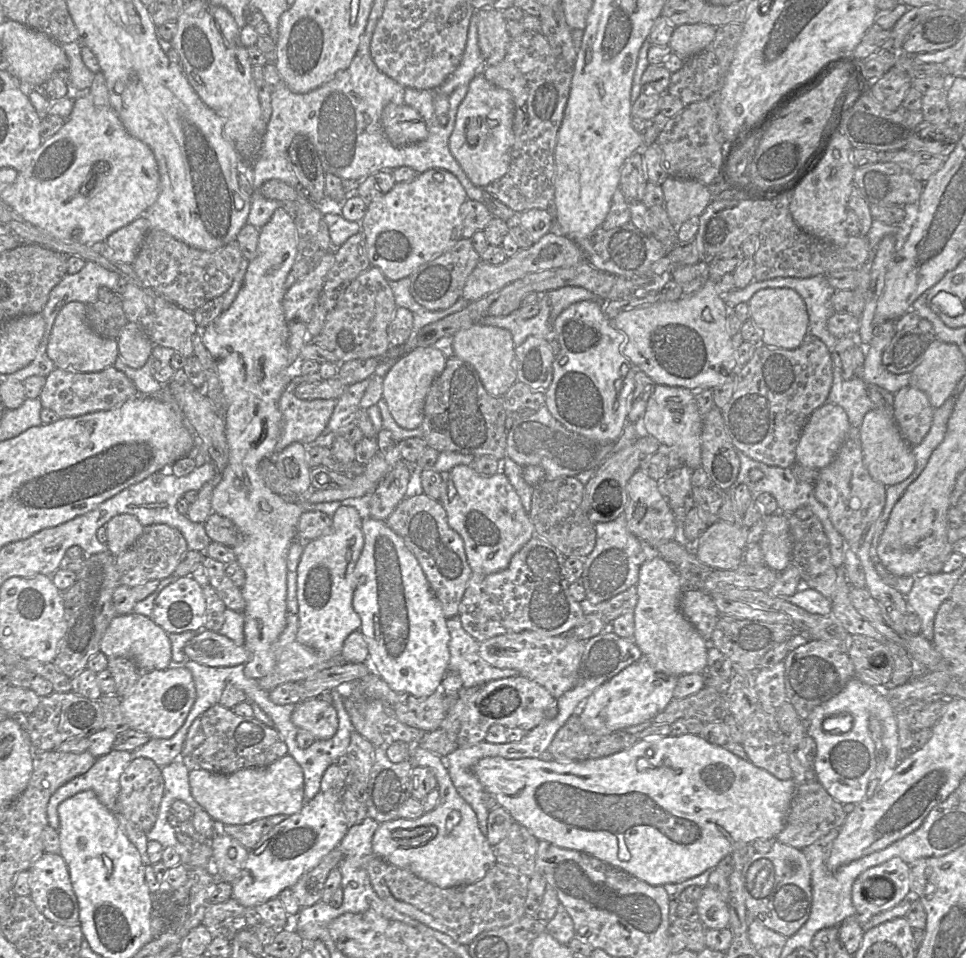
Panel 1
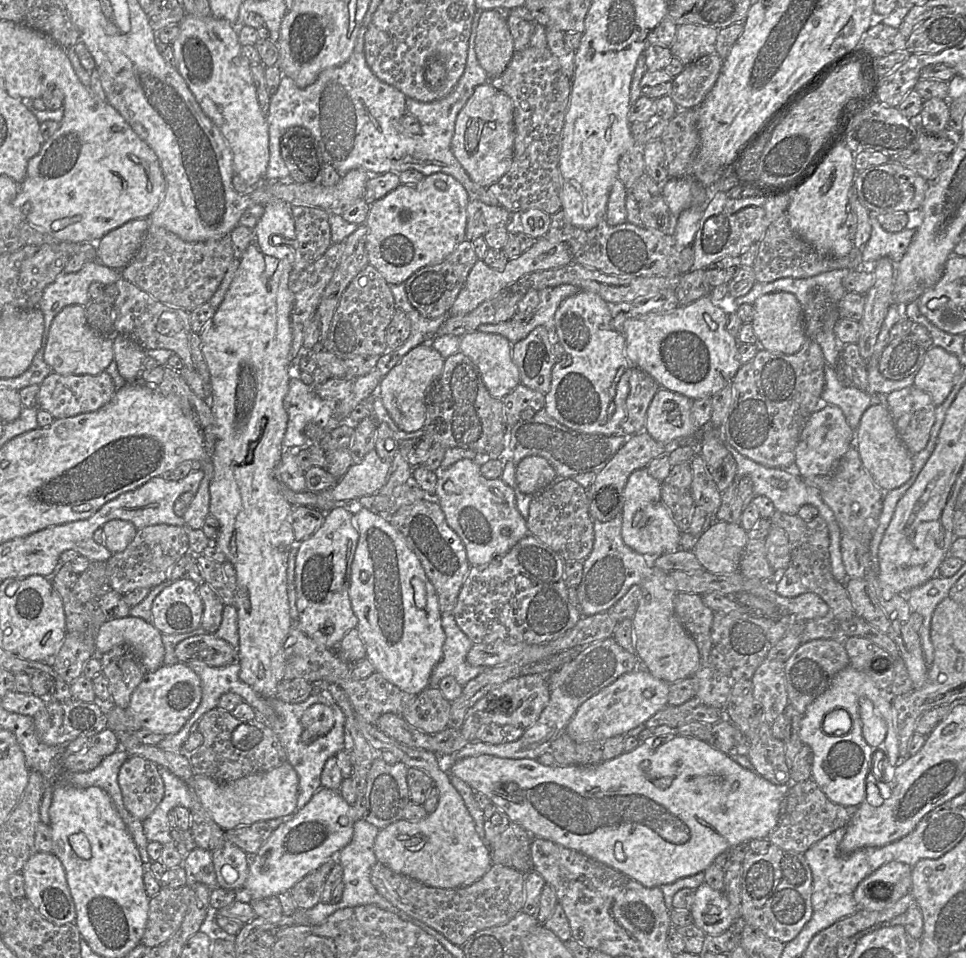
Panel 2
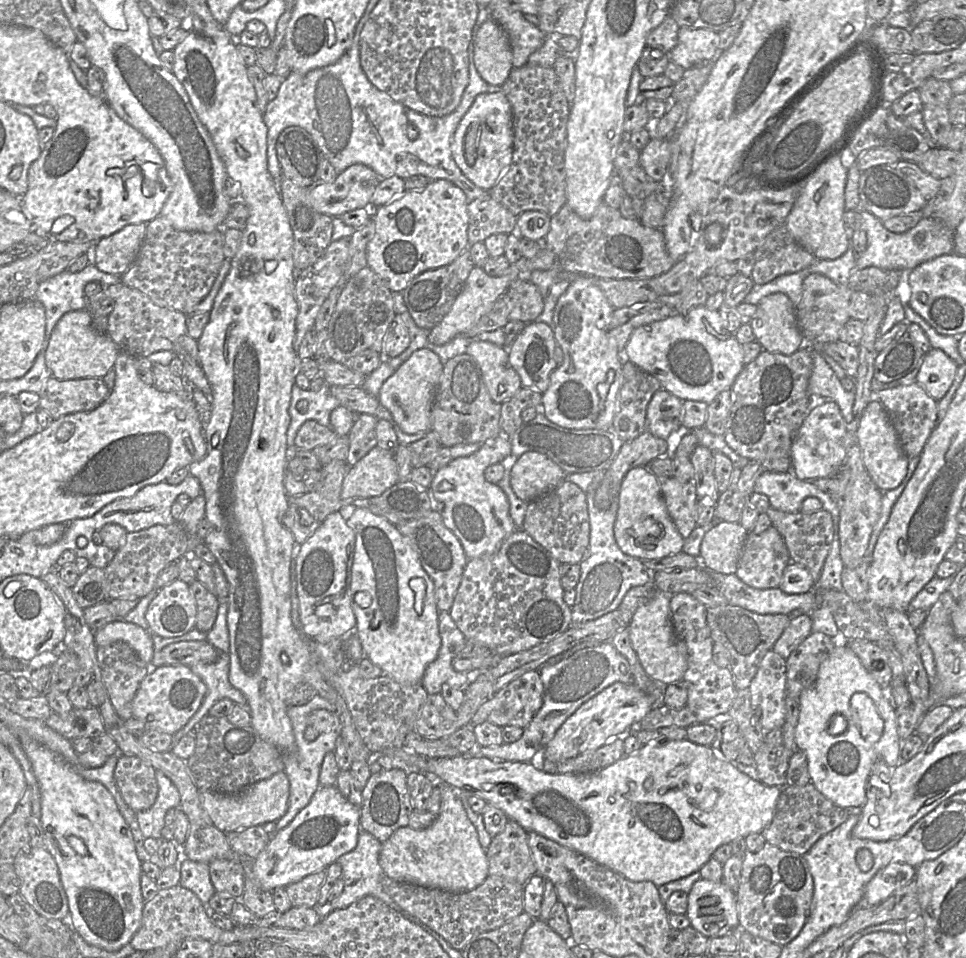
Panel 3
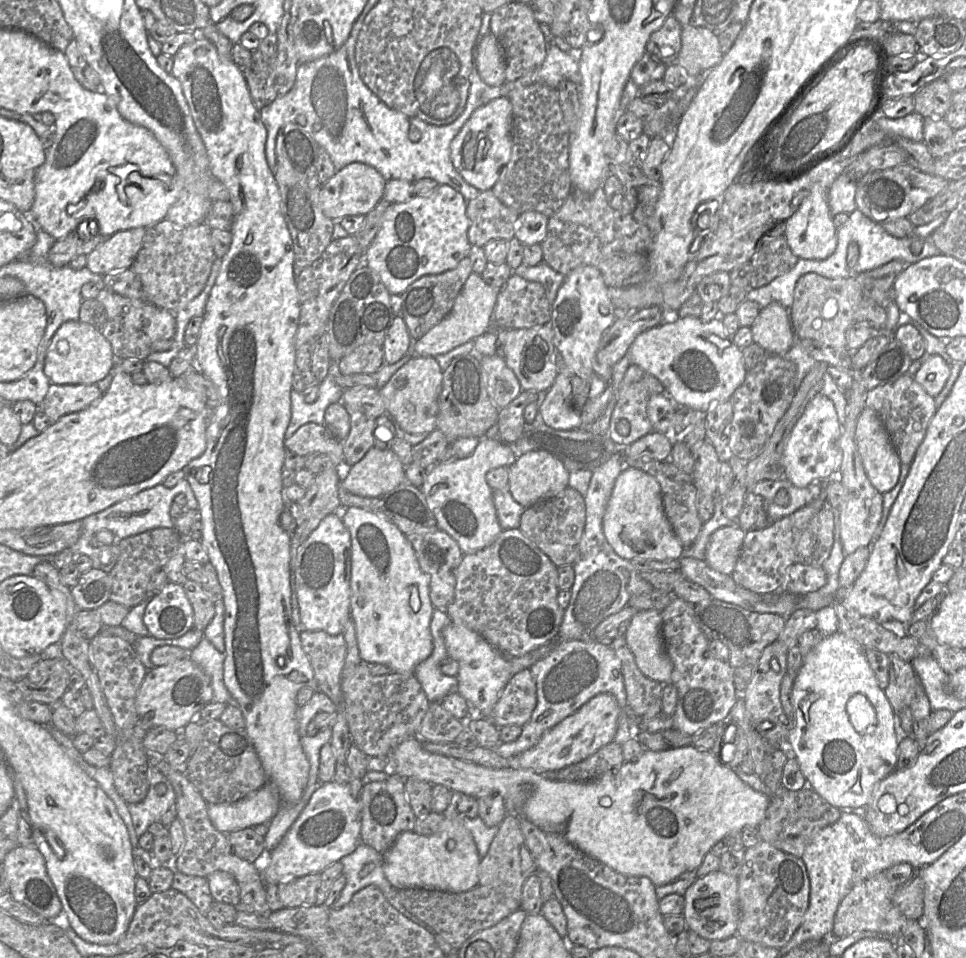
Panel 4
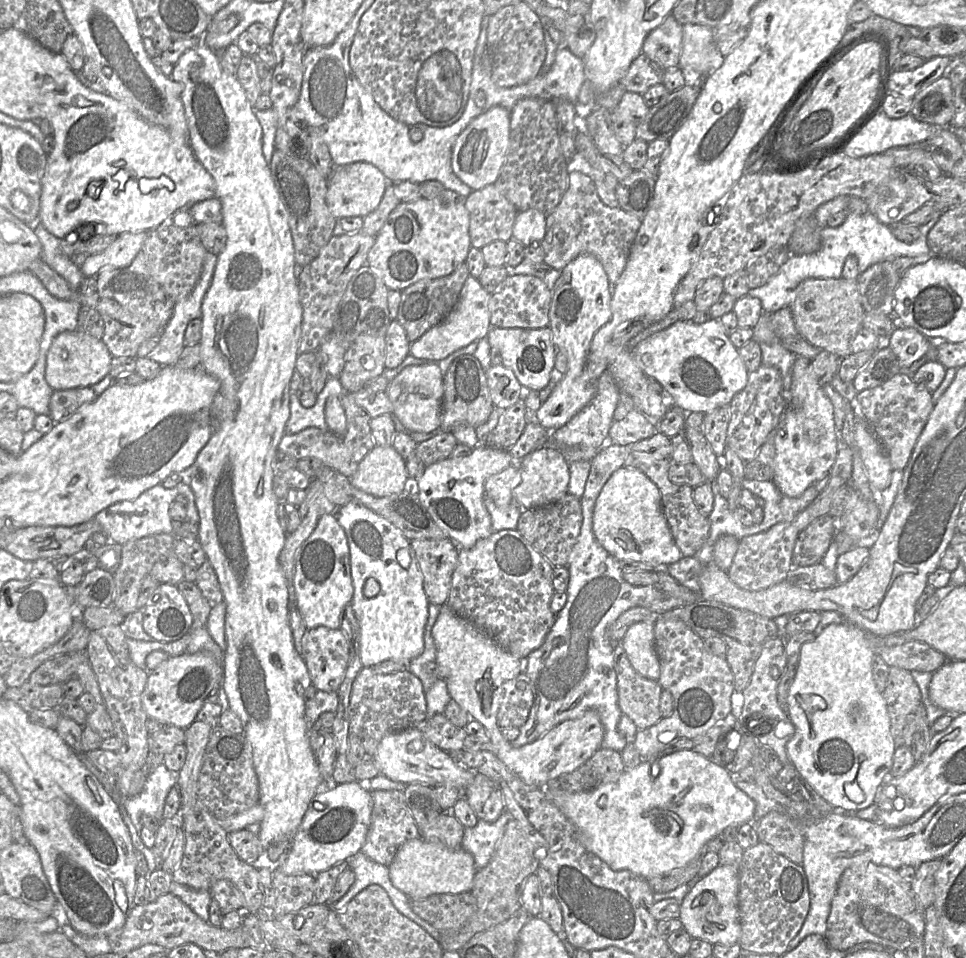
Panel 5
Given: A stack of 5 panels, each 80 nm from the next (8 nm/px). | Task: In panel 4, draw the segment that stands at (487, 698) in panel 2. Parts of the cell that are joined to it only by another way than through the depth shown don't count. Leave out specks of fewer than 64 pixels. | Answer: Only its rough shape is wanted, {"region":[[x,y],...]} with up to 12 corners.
{"region":[[530,669],[513,674],[490,721],[526,724],[537,704]]}

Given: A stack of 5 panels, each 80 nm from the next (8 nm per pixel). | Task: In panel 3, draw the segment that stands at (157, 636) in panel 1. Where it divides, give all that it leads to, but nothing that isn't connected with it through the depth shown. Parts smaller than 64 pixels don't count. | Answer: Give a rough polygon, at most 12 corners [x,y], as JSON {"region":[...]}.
{"region":[[118,619],[95,631],[97,646],[127,643],[150,664],[151,635],[136,624]]}

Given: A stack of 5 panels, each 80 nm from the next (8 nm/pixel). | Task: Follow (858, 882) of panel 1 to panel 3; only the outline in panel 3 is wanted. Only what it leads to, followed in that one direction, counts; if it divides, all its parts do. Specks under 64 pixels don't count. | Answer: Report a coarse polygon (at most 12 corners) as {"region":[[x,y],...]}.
{"region":[[890,863],[866,885],[863,898],[877,906],[915,879],[916,869]]}

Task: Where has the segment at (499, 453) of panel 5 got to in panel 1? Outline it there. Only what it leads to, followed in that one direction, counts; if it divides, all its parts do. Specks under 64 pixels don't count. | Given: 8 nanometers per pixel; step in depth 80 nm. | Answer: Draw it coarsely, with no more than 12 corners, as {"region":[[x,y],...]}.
{"region":[[457,465],[439,502],[473,573],[505,570],[535,536],[503,472]]}

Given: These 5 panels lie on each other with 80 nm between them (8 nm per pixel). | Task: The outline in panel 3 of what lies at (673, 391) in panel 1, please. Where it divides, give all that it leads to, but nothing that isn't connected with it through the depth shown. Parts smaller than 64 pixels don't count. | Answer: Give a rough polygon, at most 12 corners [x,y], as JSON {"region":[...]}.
{"region":[[656,391],[647,431],[666,440],[681,426],[683,401]]}

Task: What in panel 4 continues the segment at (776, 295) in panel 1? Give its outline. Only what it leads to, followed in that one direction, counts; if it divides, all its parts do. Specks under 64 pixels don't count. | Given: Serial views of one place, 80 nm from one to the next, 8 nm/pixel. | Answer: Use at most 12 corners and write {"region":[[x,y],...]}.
{"region":[[761,309],[751,330],[768,354],[785,355],[796,342],[789,310]]}

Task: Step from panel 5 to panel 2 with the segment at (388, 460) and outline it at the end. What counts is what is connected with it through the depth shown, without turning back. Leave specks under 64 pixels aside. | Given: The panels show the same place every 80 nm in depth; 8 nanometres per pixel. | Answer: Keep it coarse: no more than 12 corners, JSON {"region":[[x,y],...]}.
{"region":[[376,450],[330,488],[334,501],[369,496],[386,482],[391,461]]}

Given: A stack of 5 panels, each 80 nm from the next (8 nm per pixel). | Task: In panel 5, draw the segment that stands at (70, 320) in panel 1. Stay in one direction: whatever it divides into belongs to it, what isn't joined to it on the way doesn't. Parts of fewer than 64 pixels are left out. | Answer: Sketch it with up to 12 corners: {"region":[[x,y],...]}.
{"region":[[64,331],[48,350],[53,390],[92,387],[109,374],[102,339]]}

